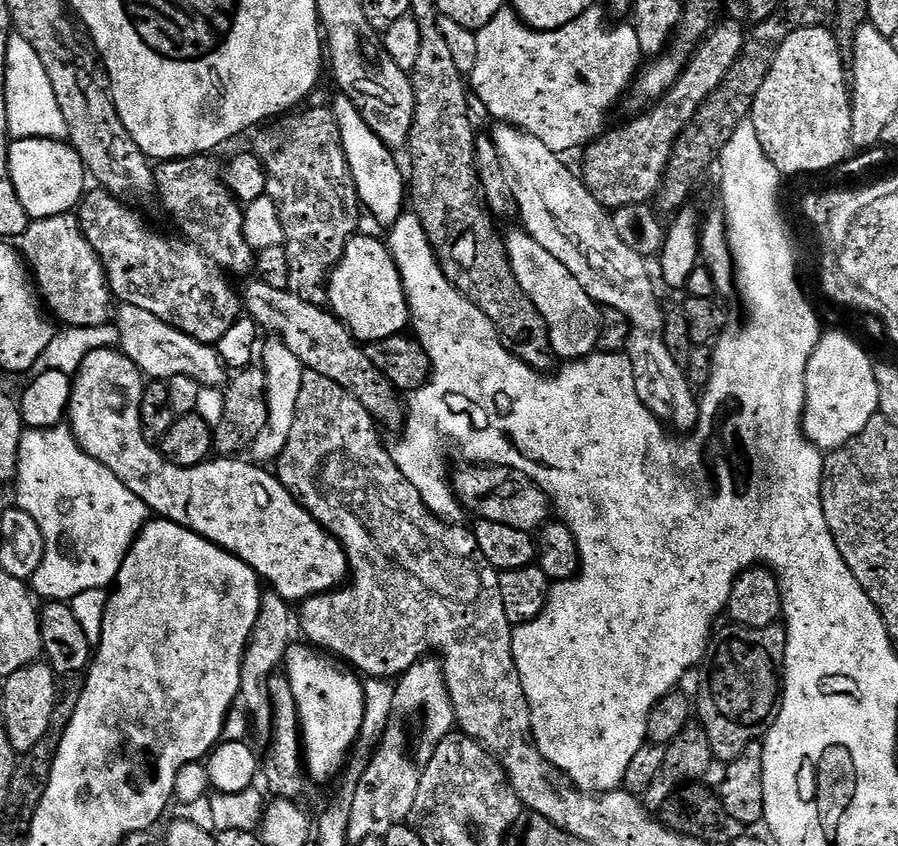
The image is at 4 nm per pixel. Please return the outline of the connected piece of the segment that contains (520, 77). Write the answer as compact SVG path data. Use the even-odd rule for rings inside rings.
M511 6L500 8L498 14L476 33L478 62L474 62L474 70L470 73L471 95L480 99L481 106L493 116L493 121L513 124L523 132L534 134L534 138L546 142L550 150L567 154L575 148L583 149L590 140L588 132L594 131L603 122L604 115L619 102L620 95L629 91L642 67L635 27L620 22L617 28L611 28L609 17L601 8L594 6L552 32L528 27Z

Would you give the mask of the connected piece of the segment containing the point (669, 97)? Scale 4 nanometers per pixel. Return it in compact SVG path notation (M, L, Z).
M717 23L714 30L705 36L703 44L688 61L678 82L674 82L674 86L661 100L657 100L643 114L637 115L640 116L637 120L606 133L601 140L593 139L583 149L584 185L590 194L594 194L594 198L598 198L603 208L615 210L624 206L647 204L659 193L664 175L668 172L670 156L682 130L686 130L706 98L718 90L722 78L726 78L730 66L734 66L742 54L745 29L740 29L743 27L739 23L727 23Z

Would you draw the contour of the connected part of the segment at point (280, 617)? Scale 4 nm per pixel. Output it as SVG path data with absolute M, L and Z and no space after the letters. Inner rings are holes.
M265 591L260 598L260 613L258 622L254 622L252 637L244 647L244 657L240 667L240 695L239 703L246 709L250 717L251 727L263 738L272 734L272 699L268 689L268 679L277 675L278 669L283 665L284 655L288 647L294 642L294 612L290 609L289 601L284 600L278 593Z

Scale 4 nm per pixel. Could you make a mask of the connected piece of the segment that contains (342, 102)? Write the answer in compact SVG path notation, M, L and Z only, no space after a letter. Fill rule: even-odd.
M337 95L335 99L335 102L332 102L331 110L338 122L344 156L355 180L360 203L380 225L391 228L403 215L406 206L408 188L405 173L403 176L394 158L395 153L370 130L369 124L365 122L361 112L357 110L351 100L341 95Z

